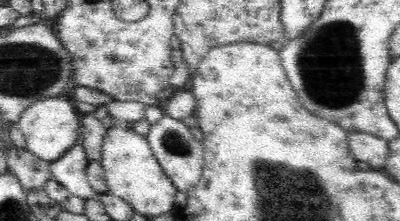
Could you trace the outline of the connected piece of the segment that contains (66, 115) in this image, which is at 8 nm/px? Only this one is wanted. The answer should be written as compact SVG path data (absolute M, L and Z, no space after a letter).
M64 96L48 97L32 103L18 121L19 129L25 136L26 150L45 161L58 160L68 149L79 143L80 118L75 102Z

